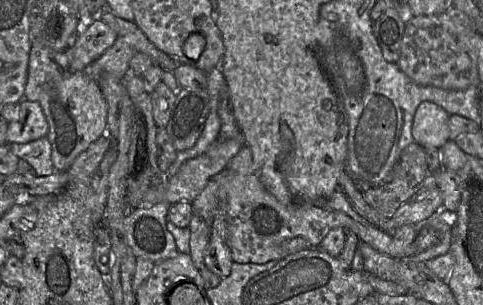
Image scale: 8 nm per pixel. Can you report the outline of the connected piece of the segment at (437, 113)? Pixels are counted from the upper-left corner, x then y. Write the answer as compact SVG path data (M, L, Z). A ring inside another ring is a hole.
M422 102L414 115L412 136L414 143L424 150L441 149L449 141L449 114L433 102Z

